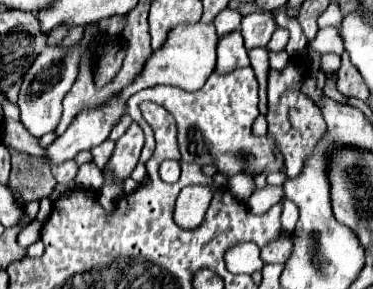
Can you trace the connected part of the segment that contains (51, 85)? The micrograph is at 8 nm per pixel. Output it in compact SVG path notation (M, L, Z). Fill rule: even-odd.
M87 29L83 41L67 51L63 47L45 47L43 53L33 61L33 65L29 67L29 71L23 75L23 83L21 83L21 91L19 91L19 109L21 109L21 123L23 127L35 137L41 139L45 133L53 133L55 127L59 125L61 119L61 101L65 97L65 93L71 89L71 85L77 79L77 71L79 71L79 61L81 55L89 49L95 47L97 43L97 33L93 33L95 29Z

